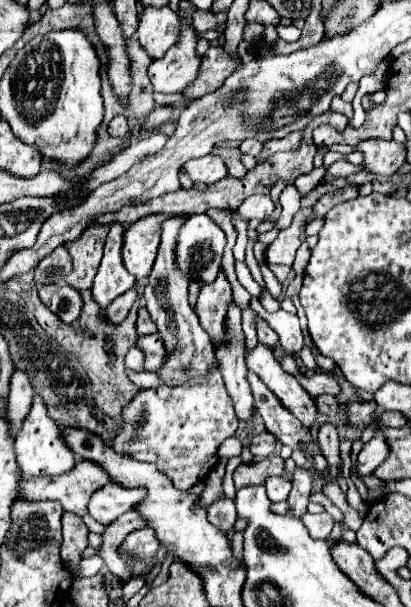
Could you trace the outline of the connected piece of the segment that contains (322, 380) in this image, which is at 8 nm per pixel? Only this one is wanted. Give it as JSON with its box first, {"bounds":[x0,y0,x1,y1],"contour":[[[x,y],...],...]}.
{"bounds":[292,372,341,396],"contour":[[[292,372],[292,374],[311,396],[319,396],[319,394],[339,396],[339,394],[341,394],[339,382],[337,382],[333,376],[325,374],[325,372],[317,372],[317,374],[311,378],[304,377],[296,372]]]}

